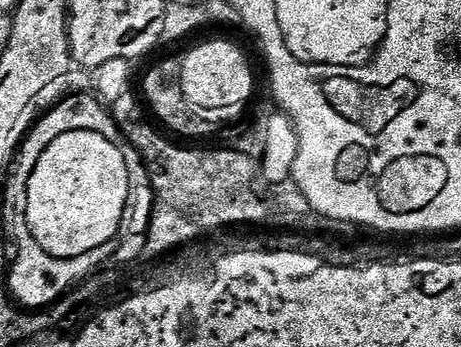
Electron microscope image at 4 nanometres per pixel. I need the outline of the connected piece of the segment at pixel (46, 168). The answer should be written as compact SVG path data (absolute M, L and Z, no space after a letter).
M78 130L71 133L60 135L58 139L53 141L49 147L40 155L40 159L36 163L36 167L32 171L32 175L28 179L28 191L26 192L26 208L24 216L26 216L26 225L29 236L33 237L34 243L41 247L44 251L48 251L48 255L53 257L79 257L85 253L93 254L94 249L98 249L101 245L109 246L111 242L117 238L118 224L124 215L124 203L128 199L128 167L124 167L124 155L120 155L120 151L116 151L116 147L112 143L108 143L108 139L101 133L94 133L91 130Z

